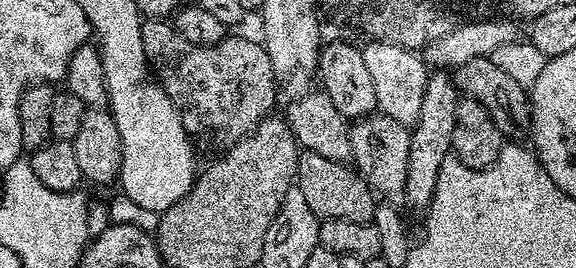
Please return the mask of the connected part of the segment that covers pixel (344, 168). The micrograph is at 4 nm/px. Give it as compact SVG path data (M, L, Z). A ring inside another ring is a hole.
M305 150L297 156L297 176L295 184L307 200L307 208L315 212L318 219L355 220L355 224L372 222L378 199L368 182L357 173L352 165L329 160L318 152Z

